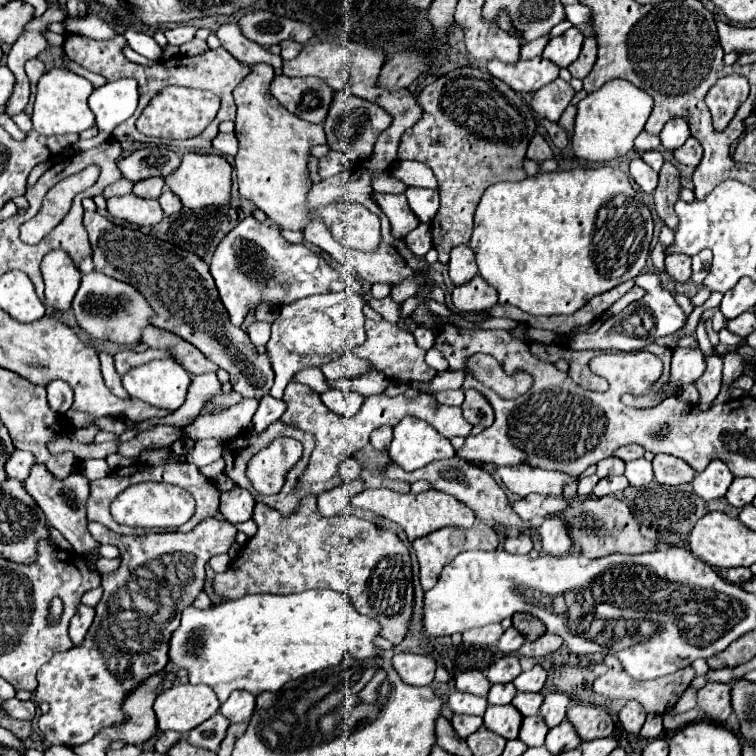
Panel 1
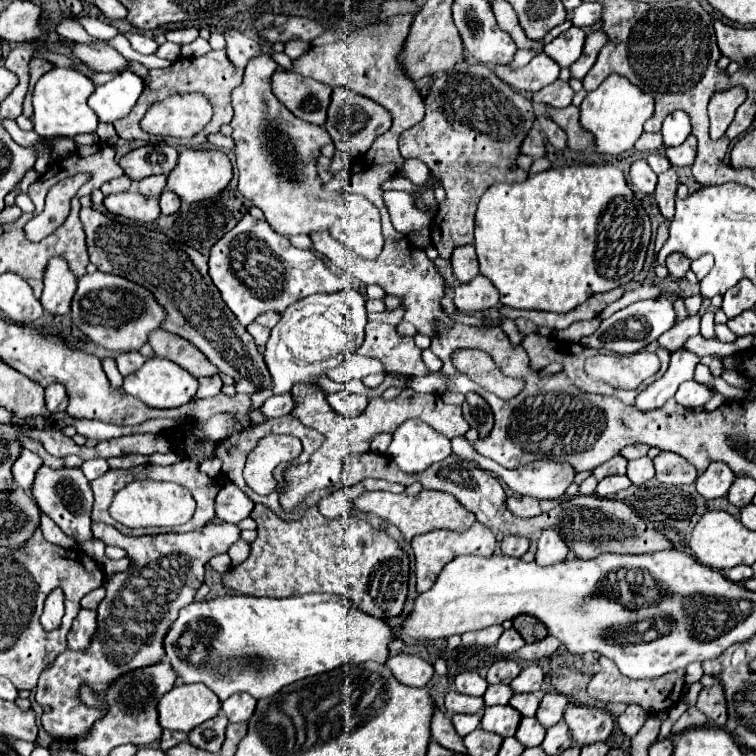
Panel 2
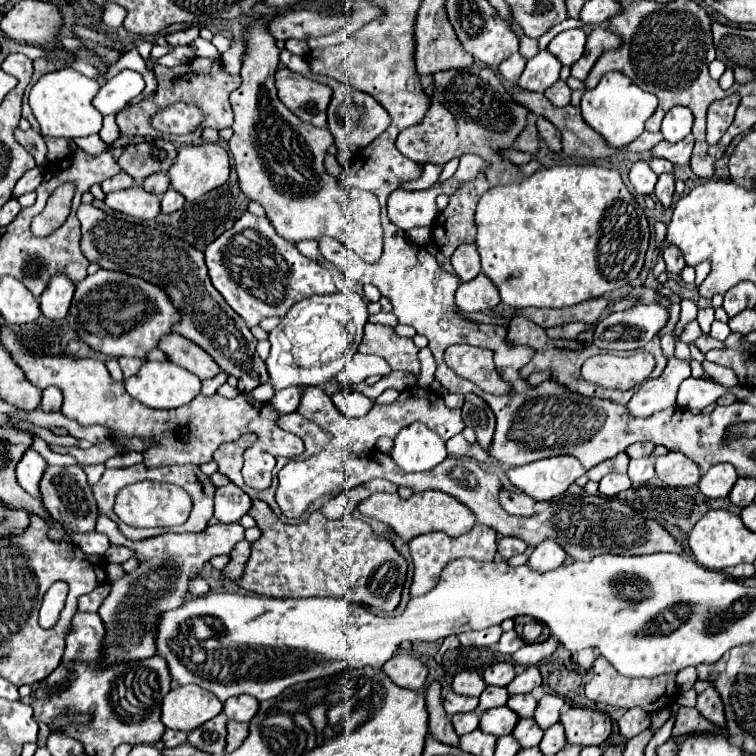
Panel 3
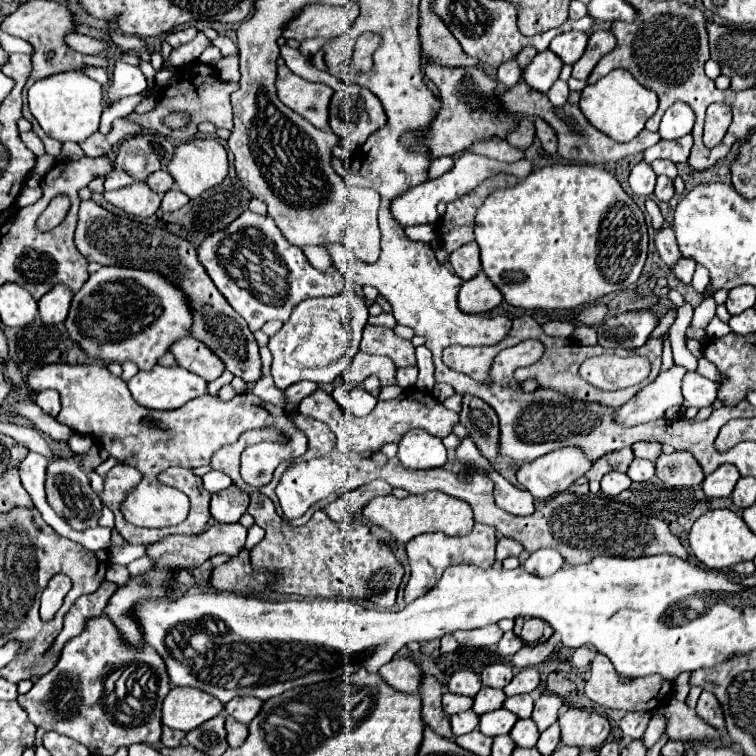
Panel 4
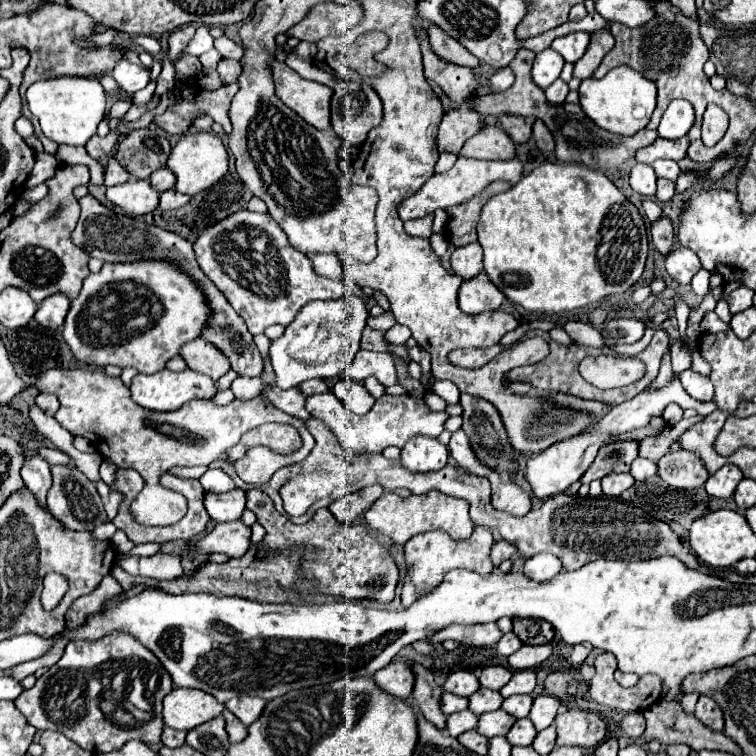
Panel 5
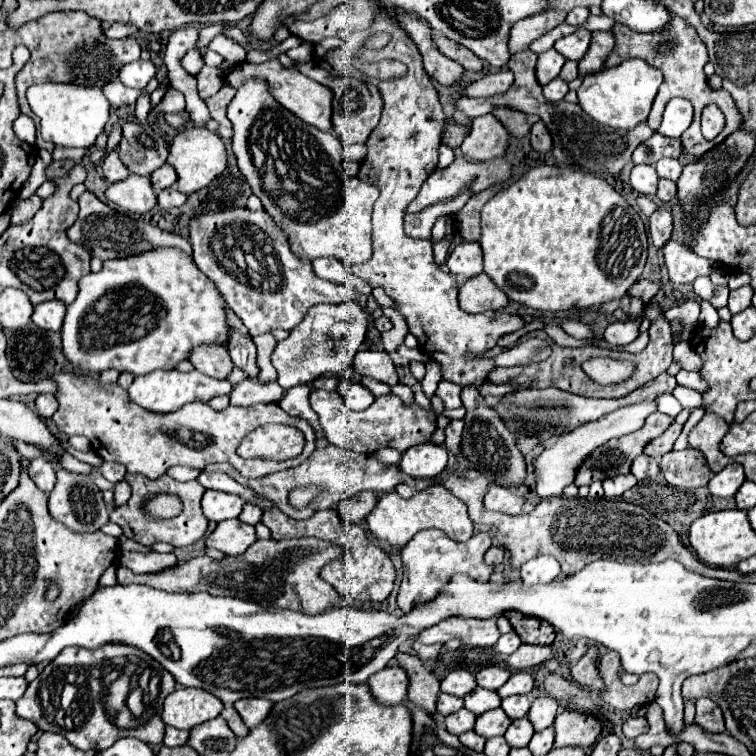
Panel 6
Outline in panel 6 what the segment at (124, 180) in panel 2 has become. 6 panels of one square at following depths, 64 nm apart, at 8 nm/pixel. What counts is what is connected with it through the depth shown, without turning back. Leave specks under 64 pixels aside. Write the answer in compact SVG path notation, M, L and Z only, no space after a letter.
M110 152L110 154L104 158L102 174L104 174L106 182L112 184L112 182L118 182L118 180L124 180L124 178L130 174L130 170L122 164L122 160L118 158L116 152Z

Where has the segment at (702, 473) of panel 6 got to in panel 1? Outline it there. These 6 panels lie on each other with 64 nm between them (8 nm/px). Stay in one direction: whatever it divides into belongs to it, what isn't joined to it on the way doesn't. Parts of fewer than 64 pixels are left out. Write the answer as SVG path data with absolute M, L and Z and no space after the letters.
M656 454L652 466L654 466L654 478L660 484L668 484L668 486L692 482L696 476L696 470L688 462L670 454Z

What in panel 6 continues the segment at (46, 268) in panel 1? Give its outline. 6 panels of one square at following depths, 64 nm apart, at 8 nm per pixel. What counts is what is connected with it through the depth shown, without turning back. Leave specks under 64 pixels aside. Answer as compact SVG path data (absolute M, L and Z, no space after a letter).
M52 300L52 302L44 302L44 304L38 304L34 308L34 314L32 314L32 322L38 326L38 328L44 328L44 330L50 330L50 332L58 332L62 328L62 320L66 316L66 306Z

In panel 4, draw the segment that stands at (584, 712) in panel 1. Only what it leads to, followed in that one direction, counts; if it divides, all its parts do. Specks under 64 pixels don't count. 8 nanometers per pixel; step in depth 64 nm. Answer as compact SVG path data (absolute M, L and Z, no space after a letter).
M568 708L558 716L558 724L562 730L560 742L566 746L572 742L570 746L578 748L600 748L610 734L610 722L604 716L580 708Z

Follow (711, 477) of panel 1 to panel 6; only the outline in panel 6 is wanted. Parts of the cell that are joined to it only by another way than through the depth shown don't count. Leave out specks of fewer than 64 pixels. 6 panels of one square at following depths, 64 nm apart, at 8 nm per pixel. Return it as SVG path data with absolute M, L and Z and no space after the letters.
M734 462L734 464L728 464L722 472L712 476L712 480L708 482L708 490L714 496L730 498L730 496L734 496L738 492L738 488L744 484L744 480L746 480L744 466Z

